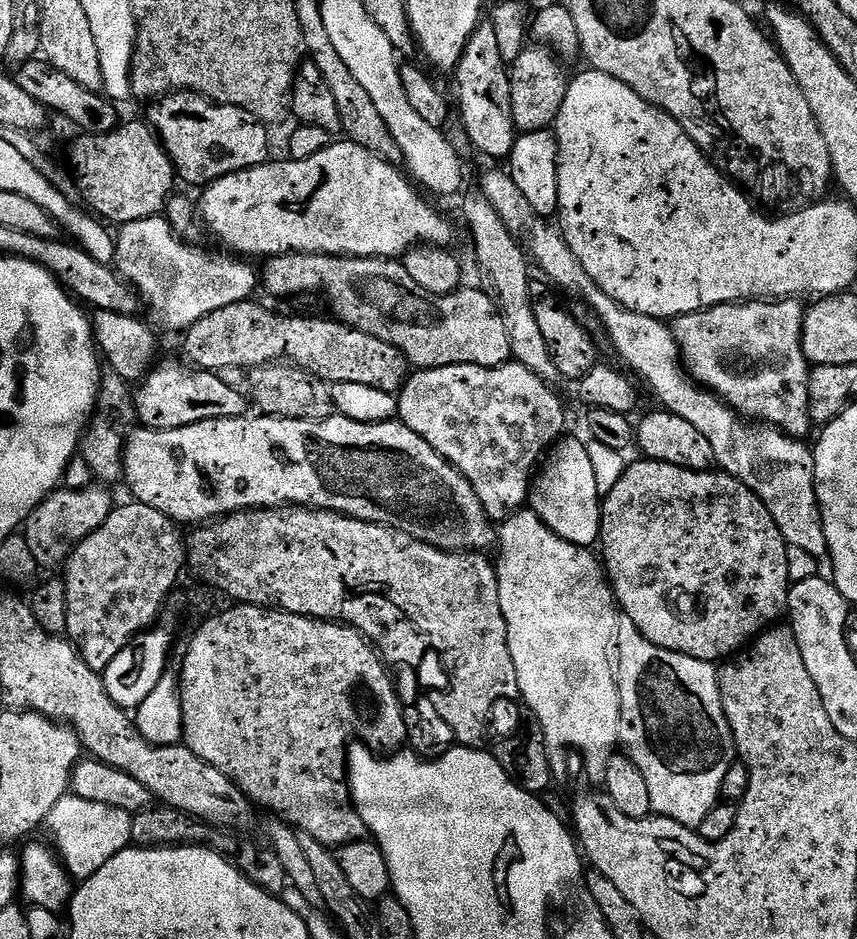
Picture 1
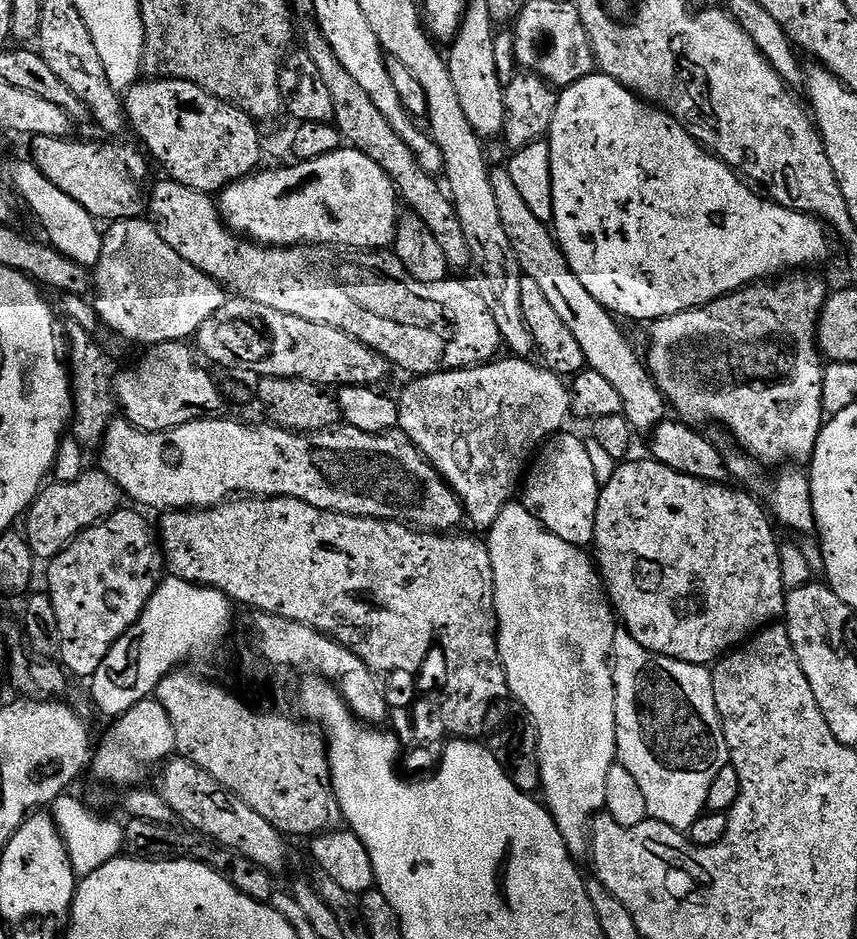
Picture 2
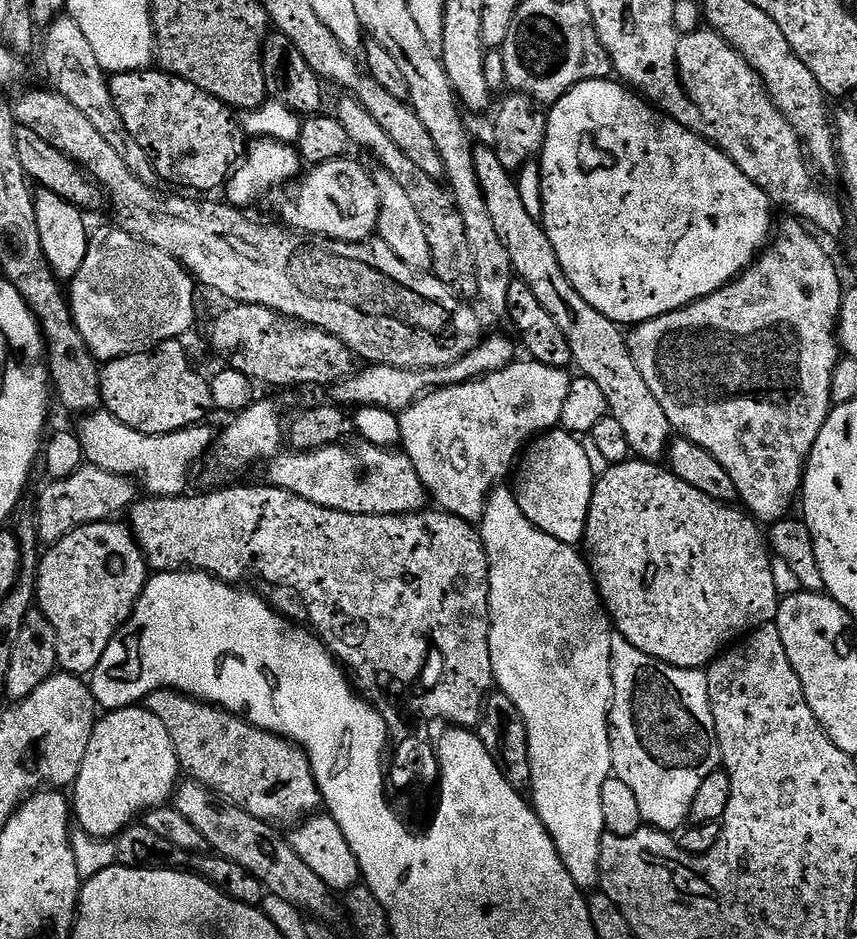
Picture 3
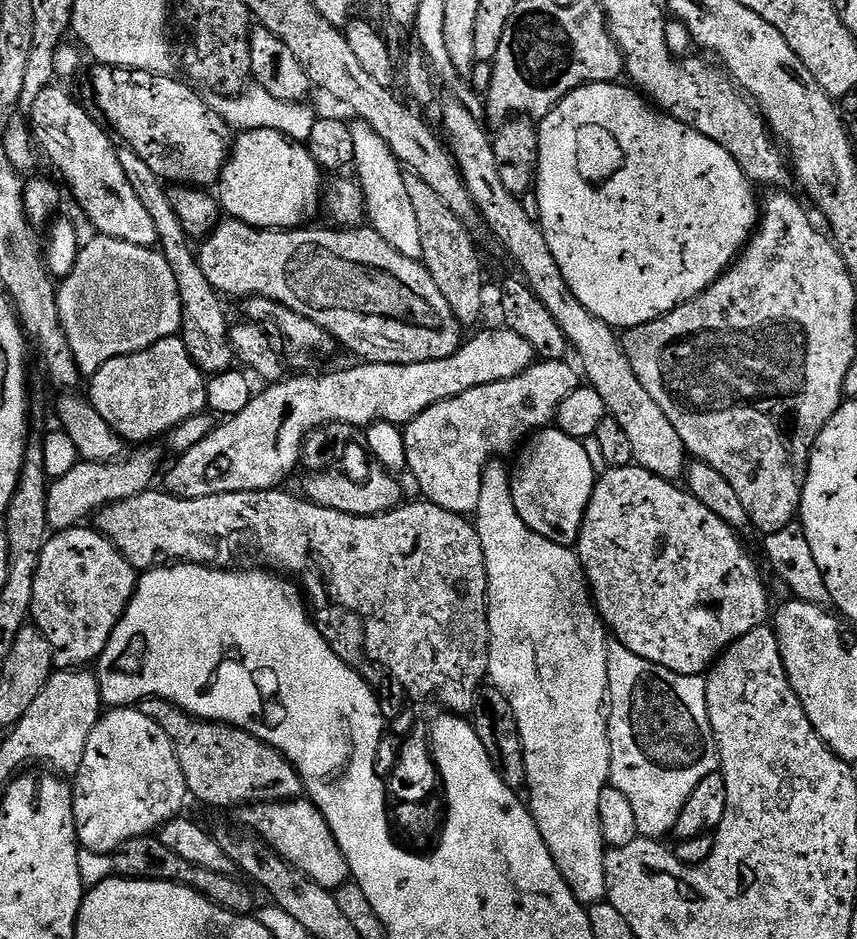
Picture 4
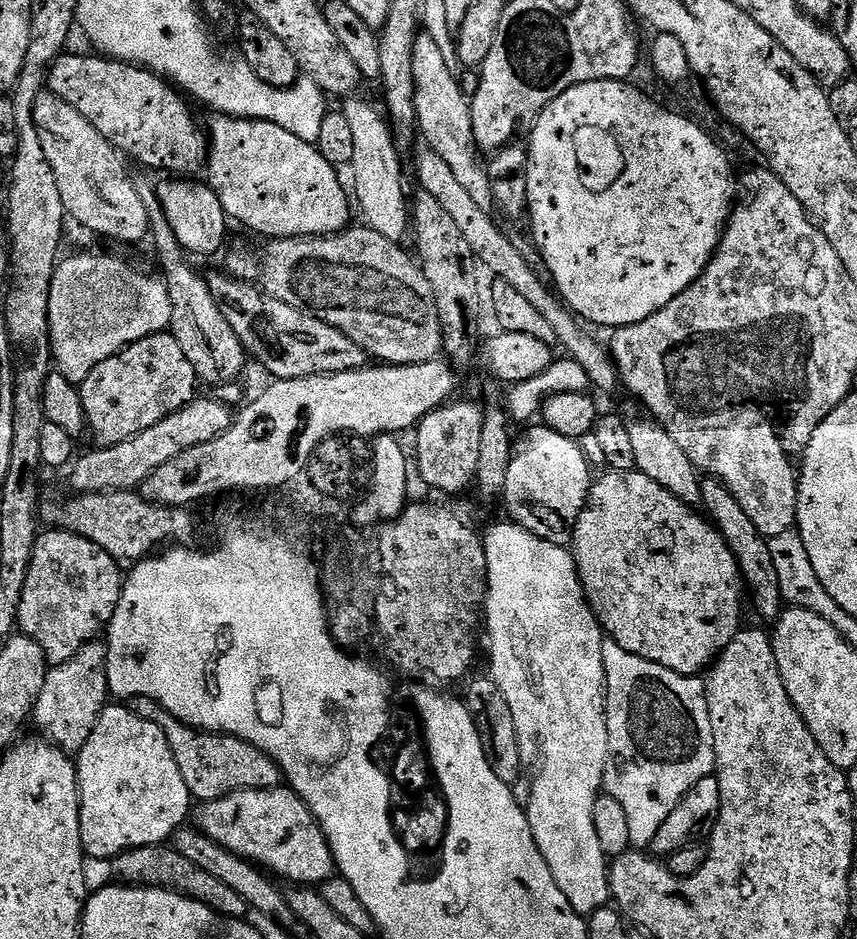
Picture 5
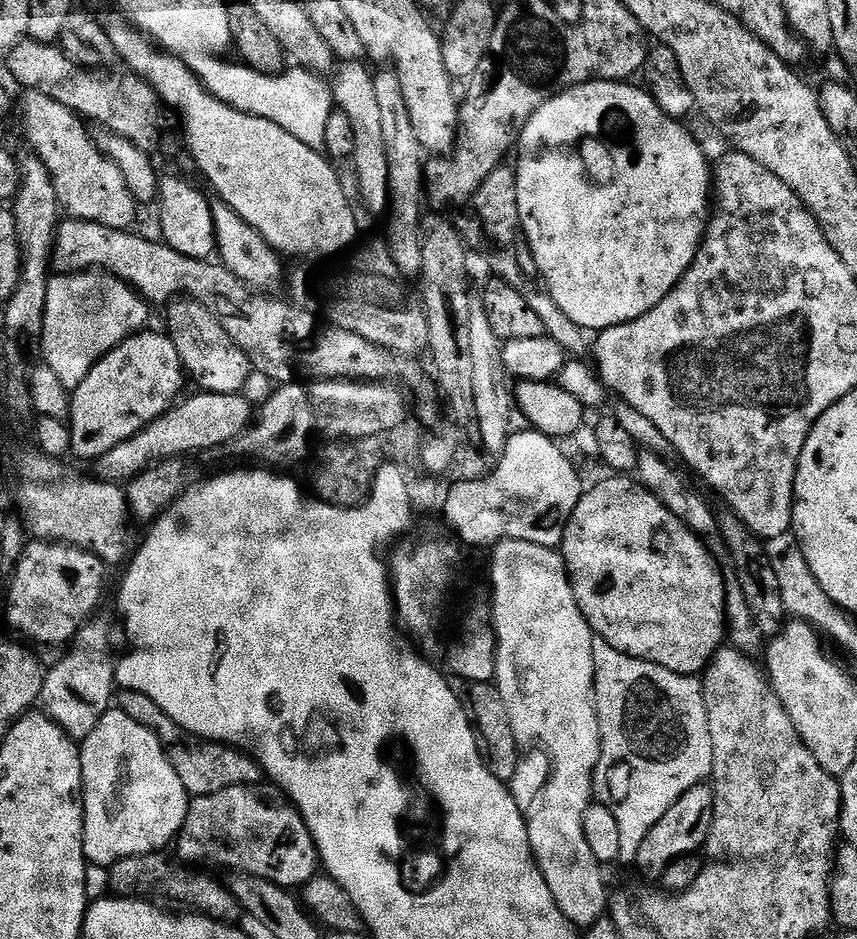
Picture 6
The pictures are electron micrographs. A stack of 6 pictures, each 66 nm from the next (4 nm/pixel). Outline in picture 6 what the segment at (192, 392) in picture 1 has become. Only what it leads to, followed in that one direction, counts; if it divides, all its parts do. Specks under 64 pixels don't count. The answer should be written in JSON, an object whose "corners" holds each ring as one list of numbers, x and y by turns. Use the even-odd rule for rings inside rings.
{"corners":[[152,331,129,336,108,352,71,393,68,425,72,458,89,464,98,461,176,406,186,383,182,358,171,336]]}

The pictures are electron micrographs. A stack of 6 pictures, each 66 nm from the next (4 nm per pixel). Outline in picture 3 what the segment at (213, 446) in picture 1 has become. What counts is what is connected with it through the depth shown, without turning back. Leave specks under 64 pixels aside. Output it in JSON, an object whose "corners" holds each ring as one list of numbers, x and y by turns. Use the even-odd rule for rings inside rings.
{"corners":[[97,410,91,414,84,414,79,417,80,428,75,429,77,438,80,439,81,448,84,451,84,460,89,465,98,470,110,470,110,474,118,474,119,476,131,476,133,478,141,478,144,476,144,484,142,480,142,488,144,488,149,497,154,496,182,496,189,491,188,479,192,476,192,467,203,458,209,455,210,449,214,444,214,432,208,429,208,426,193,426,186,428,182,432,164,433,161,436,147,436,139,433,138,430,131,429,130,426,124,425,114,416,114,414],[364,442,361,448,356,448,353,452,348,448,340,447,344,446,335,443,329,444,327,448,281,451,280,455,267,461,267,483,273,484,275,488,290,490,323,508,359,516,406,516,421,511,427,505,424,503,429,502,430,493,424,487,422,478,418,476,414,462,403,450,379,448,370,442]]}

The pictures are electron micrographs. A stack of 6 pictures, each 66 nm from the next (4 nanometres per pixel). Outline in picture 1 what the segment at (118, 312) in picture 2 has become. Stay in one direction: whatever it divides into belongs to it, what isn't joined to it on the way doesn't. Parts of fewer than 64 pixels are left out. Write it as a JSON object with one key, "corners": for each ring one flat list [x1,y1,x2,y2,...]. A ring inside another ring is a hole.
{"corners":[[163,215,130,222,119,232,115,237,114,267,136,289,143,303,152,307,157,322,164,328,187,330,206,314,222,310,222,306,252,300,256,284,258,288,258,272,248,265,251,263,240,258,223,260,200,248,191,248]]}

